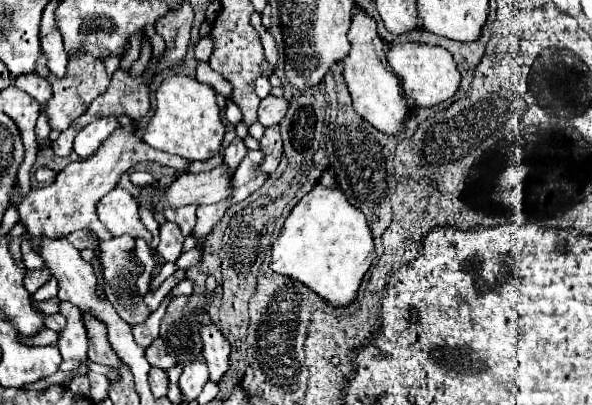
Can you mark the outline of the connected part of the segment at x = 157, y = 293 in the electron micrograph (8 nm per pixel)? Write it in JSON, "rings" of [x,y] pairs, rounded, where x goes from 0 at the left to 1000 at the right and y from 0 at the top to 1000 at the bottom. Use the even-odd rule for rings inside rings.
{"rings":[[[301,664],[282,691],[279,691],[270,709],[257,721],[250,721],[243,731],[243,743],[255,763],[255,773],[269,758],[272,743],[279,736],[279,728],[285,723],[294,706],[314,686],[316,667]]]}

